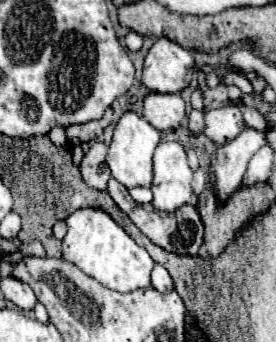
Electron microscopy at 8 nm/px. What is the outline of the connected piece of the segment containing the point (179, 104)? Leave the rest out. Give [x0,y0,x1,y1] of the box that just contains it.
[143,92,185,132]

